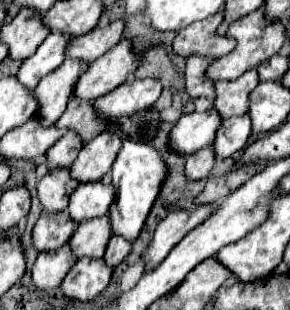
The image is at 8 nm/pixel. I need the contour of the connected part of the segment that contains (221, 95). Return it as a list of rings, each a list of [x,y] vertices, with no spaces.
[[[248,68],[236,80],[222,80],[216,82],[216,100],[214,108],[220,112],[222,118],[246,114],[250,108],[250,92],[258,86],[258,68]]]

